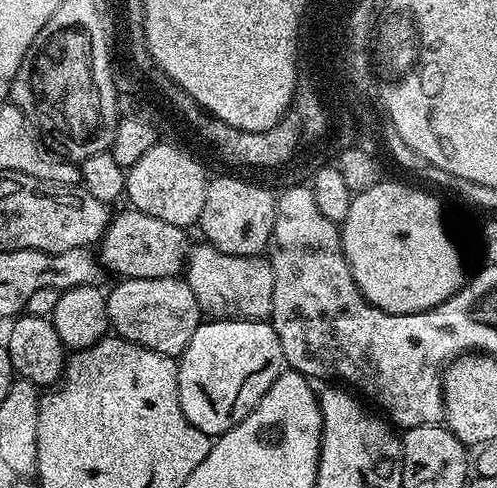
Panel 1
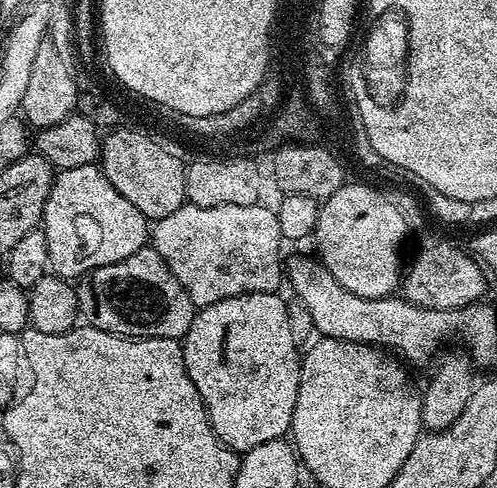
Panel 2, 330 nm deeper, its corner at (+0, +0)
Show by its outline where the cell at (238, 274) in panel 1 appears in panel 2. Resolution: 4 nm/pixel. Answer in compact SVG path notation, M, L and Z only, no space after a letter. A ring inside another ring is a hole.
M185 202L178 210L174 210L174 214L166 214L166 218L151 225L151 247L164 259L174 278L182 282L186 294L190 294L190 302L197 309L242 294L276 292L279 289L280 280L282 284L282 237L275 211L262 205L257 202L250 206L194 206Z

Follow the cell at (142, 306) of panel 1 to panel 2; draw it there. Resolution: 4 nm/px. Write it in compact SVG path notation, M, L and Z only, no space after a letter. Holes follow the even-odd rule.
M145 246L139 248L130 258L122 262L114 262L110 266L102 266L98 270L89 272L78 284L80 298L80 316L91 327L107 332L115 332L118 336L131 336L143 338L157 336L158 338L170 338L180 340L190 330L190 322L196 317L198 311L196 305L190 302L190 294L174 278L174 274L166 266L164 259L156 253L155 248Z

